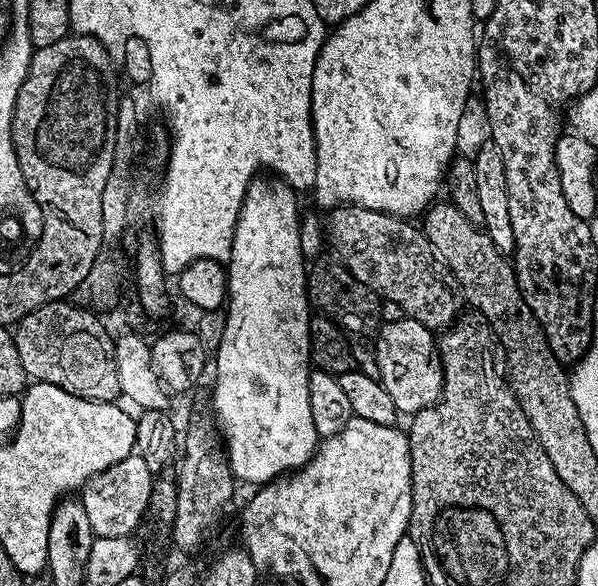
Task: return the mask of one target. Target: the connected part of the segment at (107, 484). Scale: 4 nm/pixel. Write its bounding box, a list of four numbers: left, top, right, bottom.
[82,453,153,538]

